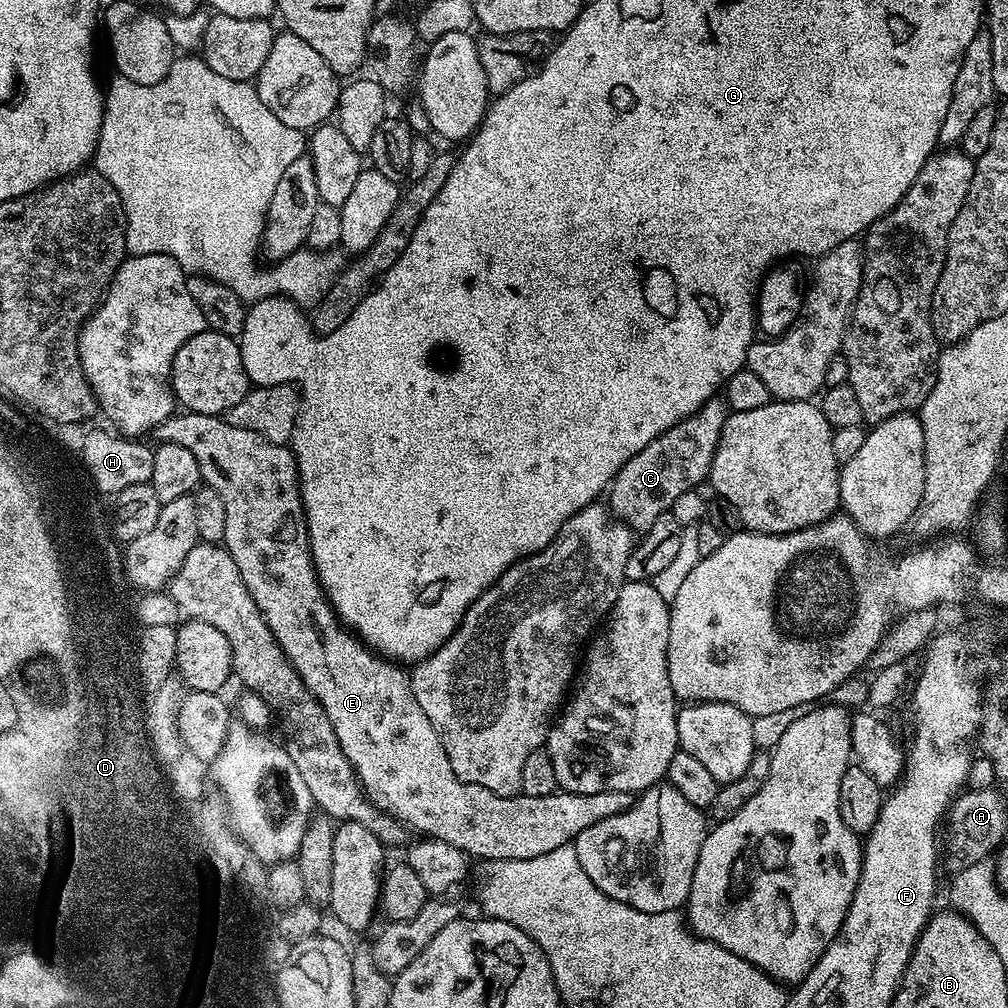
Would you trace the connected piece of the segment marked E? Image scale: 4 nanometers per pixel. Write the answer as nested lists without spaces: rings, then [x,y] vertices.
[[[185,411],[183,415],[173,414],[161,422],[154,429],[154,436],[157,436],[155,439],[161,444],[186,446],[186,450],[190,450],[190,454],[194,454],[194,458],[198,458],[201,481],[207,487],[218,490],[218,498],[222,498],[222,507],[226,509],[226,530],[224,531],[222,545],[229,552],[231,558],[234,558],[234,563],[238,566],[238,574],[242,574],[242,582],[246,582],[246,590],[250,590],[250,598],[254,598],[254,602],[258,606],[266,626],[270,626],[278,646],[282,646],[286,658],[294,666],[294,670],[302,678],[302,682],[310,690],[310,694],[316,696],[316,701],[322,706],[330,726],[334,726],[334,734],[342,746],[342,754],[346,754],[346,758],[356,774],[356,779],[360,781],[360,787],[364,789],[364,794],[370,803],[381,808],[382,811],[390,813],[395,820],[400,821],[411,831],[413,828],[414,831],[420,832],[416,834],[421,837],[450,842],[450,846],[458,846],[458,850],[462,850],[470,858],[476,859],[477,856],[477,861],[480,862],[486,860],[521,860],[522,858],[538,858],[538,854],[550,854],[550,850],[558,850],[558,846],[566,846],[575,841],[576,836],[582,834],[582,830],[587,830],[589,826],[594,826],[594,822],[602,822],[606,818],[622,814],[632,807],[634,803],[633,793],[622,790],[606,790],[598,794],[574,794],[573,792],[558,790],[554,794],[546,794],[546,798],[530,798],[523,794],[499,796],[482,786],[458,778],[458,774],[454,774],[454,770],[450,766],[450,758],[446,758],[446,750],[442,746],[434,726],[430,726],[430,718],[426,718],[422,706],[418,706],[418,698],[414,698],[411,675],[407,671],[403,672],[400,669],[403,667],[397,661],[390,660],[387,656],[372,651],[352,629],[344,627],[344,623],[333,610],[332,603],[328,601],[328,595],[324,593],[324,587],[320,585],[320,579],[316,577],[316,567],[312,561],[312,551],[308,541],[308,523],[304,517],[304,503],[300,497],[300,475],[296,465],[296,456],[292,453],[291,447],[288,444],[270,442],[266,438],[262,438],[262,434],[254,434],[254,430],[242,430],[242,426],[230,426],[220,416],[189,411]]]

